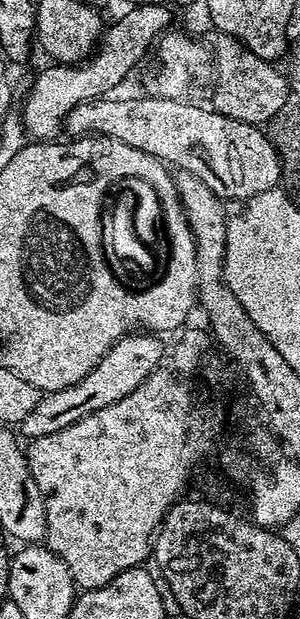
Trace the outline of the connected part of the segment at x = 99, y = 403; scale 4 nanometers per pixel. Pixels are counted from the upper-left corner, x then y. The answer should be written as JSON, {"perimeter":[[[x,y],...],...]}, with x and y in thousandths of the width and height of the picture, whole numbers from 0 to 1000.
{"perimeter":[[[427,540],[387,549],[360,569],[343,574],[337,585],[310,591],[303,603],[270,617],[243,624],[217,624],[217,630],[160,633],[143,638],[137,649],[83,675],[70,698],[93,712],[120,711],[163,701],[190,701],[190,695],[217,695],[217,688],[243,688],[243,682],[270,682],[310,662],[337,662],[350,656],[377,656],[377,649],[403,649],[423,637],[443,637],[457,624],[470,624],[497,604],[533,593],[543,582],[543,556],[517,540]]]}

